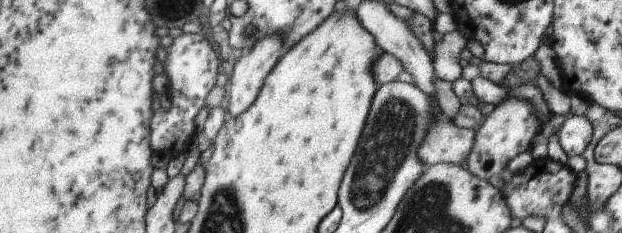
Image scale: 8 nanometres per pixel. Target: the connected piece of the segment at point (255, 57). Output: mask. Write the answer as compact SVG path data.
M280 35L262 37L239 57L227 85L230 90L228 116L238 117L254 105L266 76L278 63L284 45L286 41L282 41Z

